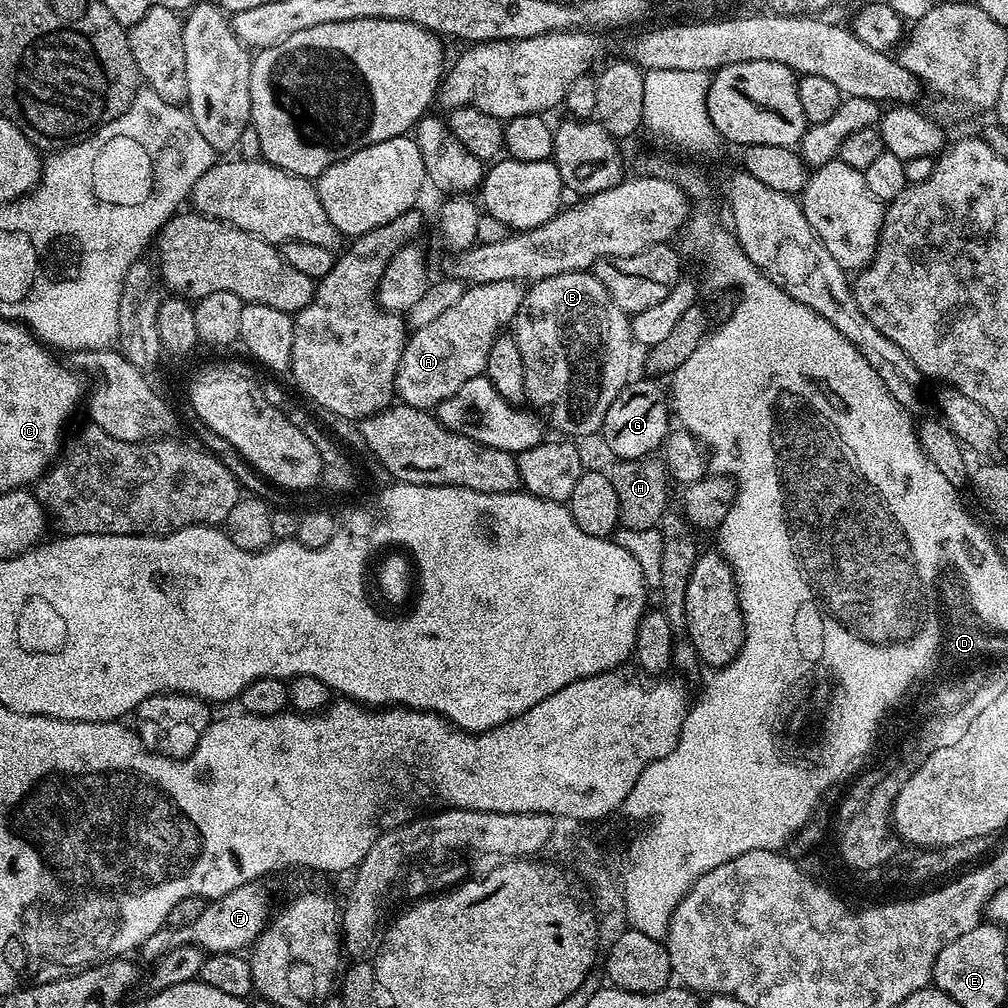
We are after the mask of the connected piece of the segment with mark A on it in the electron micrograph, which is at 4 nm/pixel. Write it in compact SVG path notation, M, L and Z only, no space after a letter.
M519 280L471 285L446 314L430 322L430 326L415 329L408 345L402 348L402 362L396 375L397 397L411 408L432 410L466 386L468 380L481 375L488 366L490 346L507 329L504 327L515 321L525 291L525 285Z

